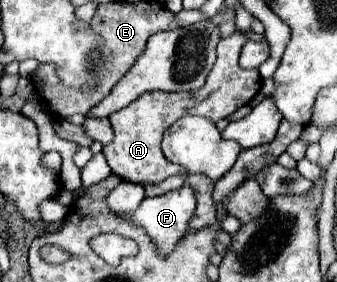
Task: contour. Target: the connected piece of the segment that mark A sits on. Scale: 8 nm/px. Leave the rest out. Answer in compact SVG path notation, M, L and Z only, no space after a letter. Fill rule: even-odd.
M234 32L228 38L222 38L218 44L218 58L214 68L210 70L206 84L198 90L186 90L186 92L144 92L140 98L136 98L132 104L126 108L112 113L110 122L114 128L114 140L104 146L104 156L116 176L122 180L134 182L134 184L156 184L162 182L174 174L186 174L182 166L170 164L162 150L162 134L164 130L174 124L178 118L186 114L196 114L196 116L208 116L212 122L218 122L220 118L226 118L234 114L240 106L248 104L262 88L262 78L257 69L245 70L239 65L239 56L242 46L250 38L248 32Z

